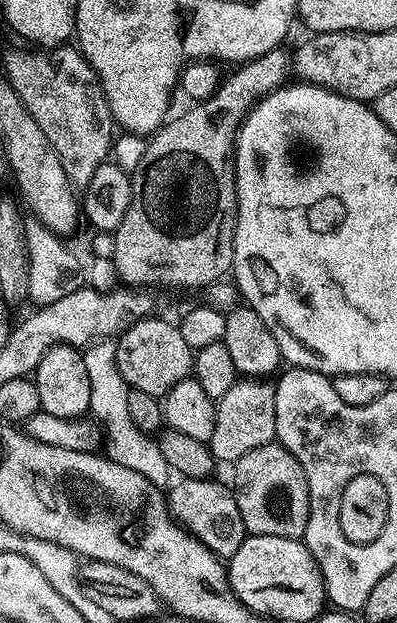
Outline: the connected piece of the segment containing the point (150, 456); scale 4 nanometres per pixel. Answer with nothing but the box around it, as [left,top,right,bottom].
[87,361,171,487]

